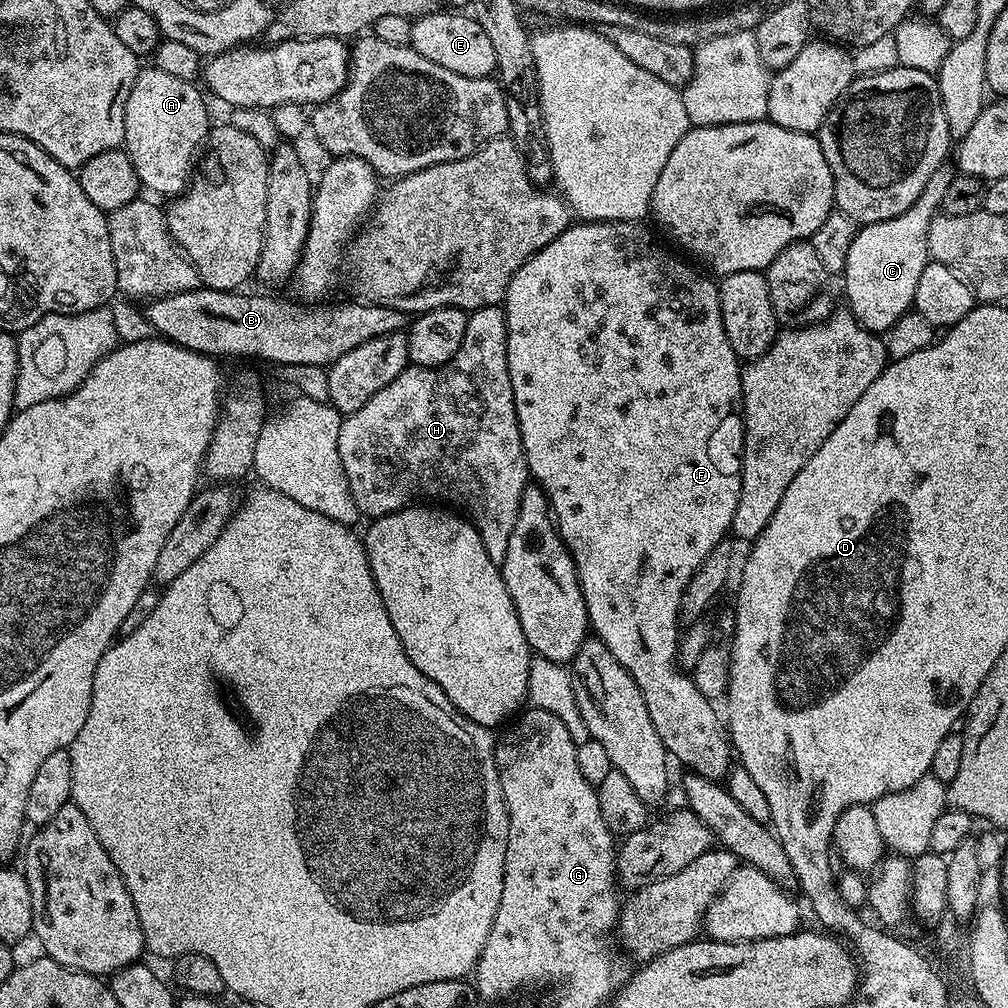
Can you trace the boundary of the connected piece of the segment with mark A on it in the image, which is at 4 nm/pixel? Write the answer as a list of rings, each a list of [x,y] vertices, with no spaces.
[[[154,66],[141,67],[134,78],[134,86],[130,90],[130,98],[126,98],[126,122],[124,123],[123,151],[128,153],[130,162],[134,162],[134,170],[138,174],[141,185],[148,188],[157,197],[168,196],[175,198],[187,189],[194,176],[198,164],[196,151],[200,143],[207,141],[210,136],[208,124],[208,104],[204,101],[205,93],[195,87],[193,81],[174,78]]]

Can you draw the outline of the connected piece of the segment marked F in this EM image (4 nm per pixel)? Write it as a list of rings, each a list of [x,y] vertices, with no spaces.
[[[598,220],[595,222],[576,222],[567,228],[562,234],[558,234],[558,238],[554,242],[550,242],[542,250],[538,250],[530,259],[523,264],[518,270],[518,274],[514,274],[514,278],[510,282],[510,286],[504,295],[503,309],[506,318],[506,326],[508,327],[508,341],[506,342],[506,350],[508,351],[508,369],[510,370],[510,386],[514,390],[514,406],[518,414],[518,426],[522,434],[522,446],[524,447],[524,457],[528,463],[528,475],[533,481],[544,491],[548,499],[548,505],[552,507],[552,517],[556,520],[556,528],[560,531],[560,537],[564,539],[564,544],[568,547],[568,553],[572,555],[572,561],[576,567],[576,573],[580,579],[580,589],[584,595],[584,601],[588,607],[588,623],[591,631],[595,633],[598,639],[606,645],[610,650],[610,654],[614,654],[614,658],[618,658],[618,662],[622,662],[622,666],[634,678],[634,682],[638,682],[638,690],[642,690],[642,694],[646,698],[646,710],[650,710],[650,722],[654,722],[654,730],[658,730],[658,738],[662,738],[664,750],[668,753],[673,761],[676,760],[680,764],[685,764],[688,772],[698,774],[702,778],[708,778],[717,782],[723,781],[728,773],[734,767],[734,749],[725,721],[716,713],[717,705],[713,701],[708,700],[702,694],[702,690],[698,690],[698,686],[692,681],[691,675],[685,674],[678,667],[678,625],[680,624],[680,599],[686,590],[686,586],[690,582],[690,578],[698,570],[698,566],[702,566],[711,552],[717,548],[729,535],[732,527],[732,519],[734,518],[734,509],[738,506],[738,494],[740,493],[740,462],[744,458],[744,414],[742,405],[744,395],[742,394],[742,382],[740,374],[742,371],[742,361],[737,356],[734,346],[730,346],[730,338],[726,338],[726,326],[722,322],[722,310],[720,309],[720,290],[717,281],[711,275],[705,274],[703,271],[695,272],[691,268],[693,265],[687,259],[679,260],[676,256],[671,256],[666,249],[660,244],[652,241],[650,233],[644,229],[645,225],[640,222],[631,220]]]

